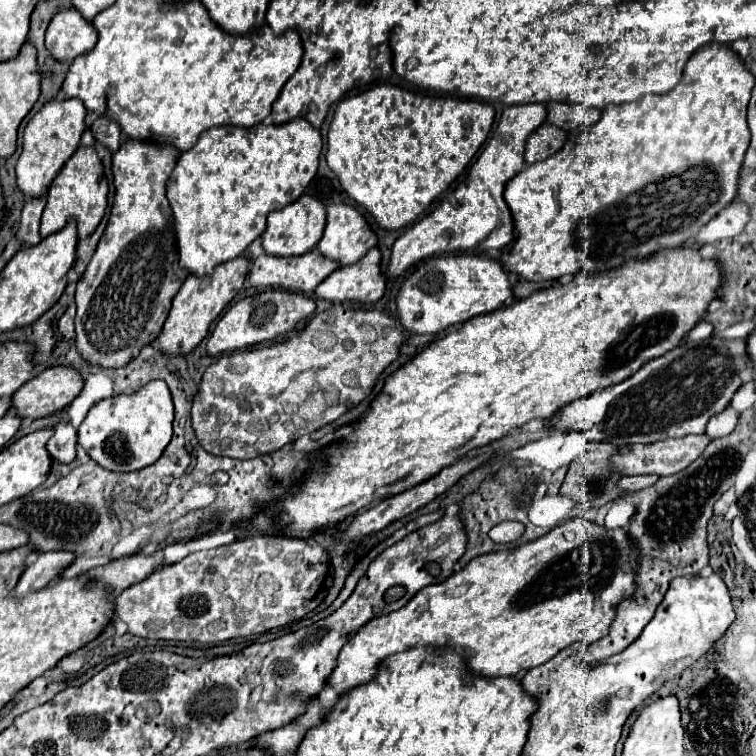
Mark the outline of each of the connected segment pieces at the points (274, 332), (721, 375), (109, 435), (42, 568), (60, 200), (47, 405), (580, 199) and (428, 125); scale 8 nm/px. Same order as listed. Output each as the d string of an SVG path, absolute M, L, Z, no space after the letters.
M268 289L258 295L250 295L234 303L222 319L216 323L210 339L208 339L208 353L210 355L220 355L226 351L238 351L238 349L248 349L252 345L264 343L264 341L274 341L286 333L290 333L298 323L306 321L314 313L316 305L314 299L302 293L288 293L282 289Z
M712 335L700 343L684 343L666 355L648 361L632 377L620 385L612 385L604 391L596 391L584 399L568 403L546 423L556 431L580 431L588 441L606 441L614 447L634 445L634 443L656 443L664 439L676 439L690 433L704 433L708 419L714 413L720 413L732 401L736 389L742 385L740 371L750 367L752 361L746 353L746 339L728 341L718 335Z
M156 379L130 395L114 395L92 405L78 427L78 443L108 471L138 471L156 463L172 439L174 405L168 385Z
M64 551L40 553L36 563L26 567L26 571L22 573L14 589L14 597L24 597L26 593L46 587L52 579L58 579L62 571L74 563L74 559L76 559L74 553L64 553Z
M78 147L76 153L66 161L66 165L60 169L60 173L54 177L50 189L48 189L48 203L42 213L40 223L40 237L48 237L64 227L64 223L74 217L78 221L78 237L84 239L88 233L92 233L104 211L106 211L106 199L108 199L108 181L104 175L104 165L100 157L96 155L94 147Z
M68 365L48 367L24 383L12 397L12 407L20 417L40 419L70 405L84 387L84 377Z
M706 45L700 51L696 51L690 61L684 67L682 81L664 95L644 95L638 101L632 103L622 103L622 105L612 105L602 111L602 119L584 129L580 137L576 137L574 145L572 139L566 141L566 145L560 149L560 153L554 153L552 157L526 165L516 177L512 177L506 183L504 189L504 201L512 213L514 219L514 241L502 249L500 263L502 267L510 273L516 273L520 279L526 281L554 281L566 275L576 275L580 269L590 269L590 271L602 271L602 269L612 269L616 265L622 265L628 259L634 257L648 257L656 253L658 249L666 247L678 247L684 241L694 241L698 231L714 217L718 215L738 193L738 177L740 177L740 167L744 161L744 153L748 151L750 145L750 129L746 123L746 109L750 101L750 93L754 87L754 75L746 69L744 61L740 61L738 55L732 53L728 45Z
M382 83L338 103L328 131L326 161L346 193L364 205L384 229L400 229L416 221L474 159L492 129L494 115L494 107L478 99L424 95L422 91Z

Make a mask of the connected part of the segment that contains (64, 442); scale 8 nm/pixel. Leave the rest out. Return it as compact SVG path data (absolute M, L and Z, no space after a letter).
M58 421L54 435L46 443L46 451L60 463L72 463L76 459L76 429L70 421Z

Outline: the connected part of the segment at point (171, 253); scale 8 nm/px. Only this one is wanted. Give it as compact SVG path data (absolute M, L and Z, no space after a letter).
M124 141L120 151L114 153L114 205L104 235L76 287L76 347L80 355L92 365L100 367L124 367L144 345L150 345L160 335L160 329L168 317L170 305L178 289L182 287L188 271L178 263L176 235L172 209L166 199L166 181L180 157L180 151L168 143L152 141Z

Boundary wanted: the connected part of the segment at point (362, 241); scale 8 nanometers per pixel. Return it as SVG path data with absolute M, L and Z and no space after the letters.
M346 203L328 207L326 229L318 243L324 257L338 261L342 267L352 265L376 247L376 243L376 233L358 209Z

